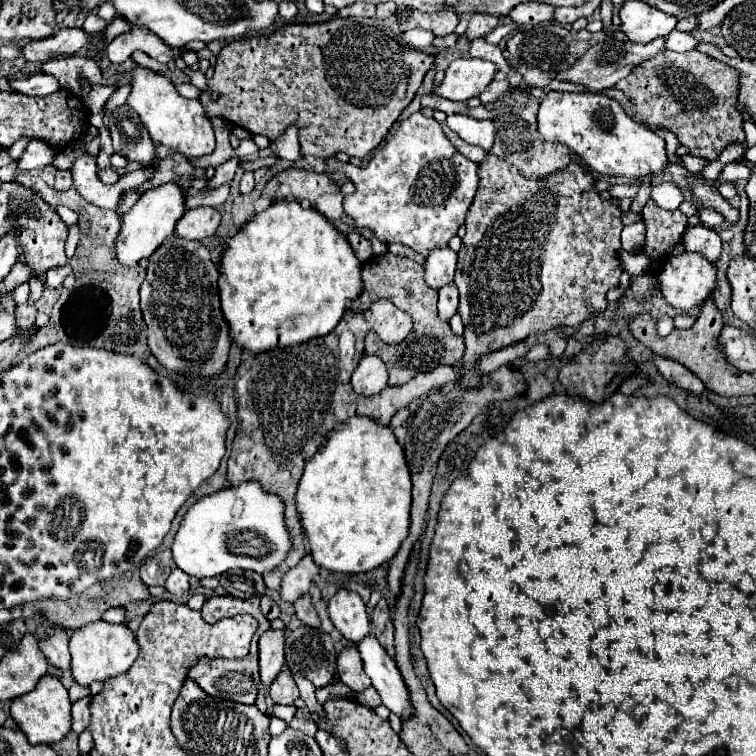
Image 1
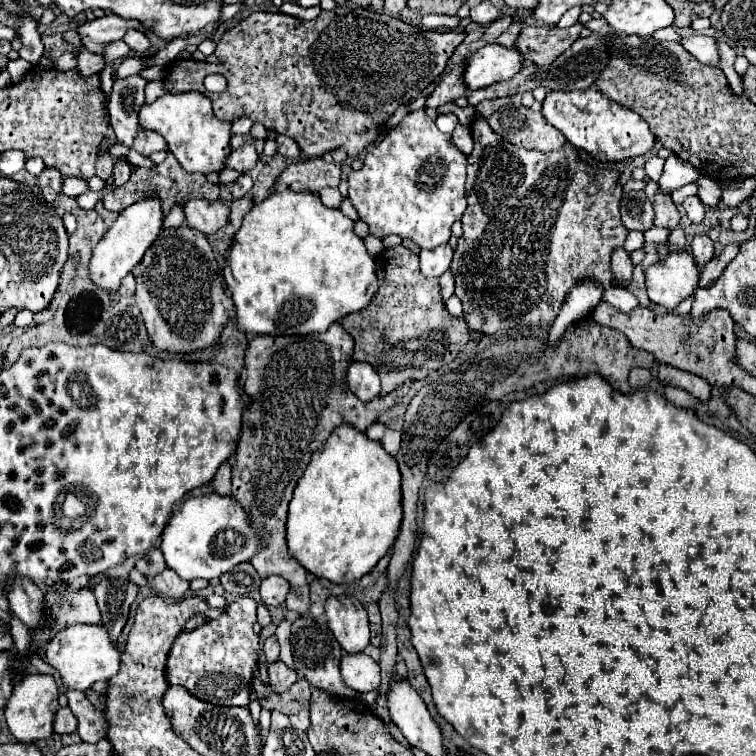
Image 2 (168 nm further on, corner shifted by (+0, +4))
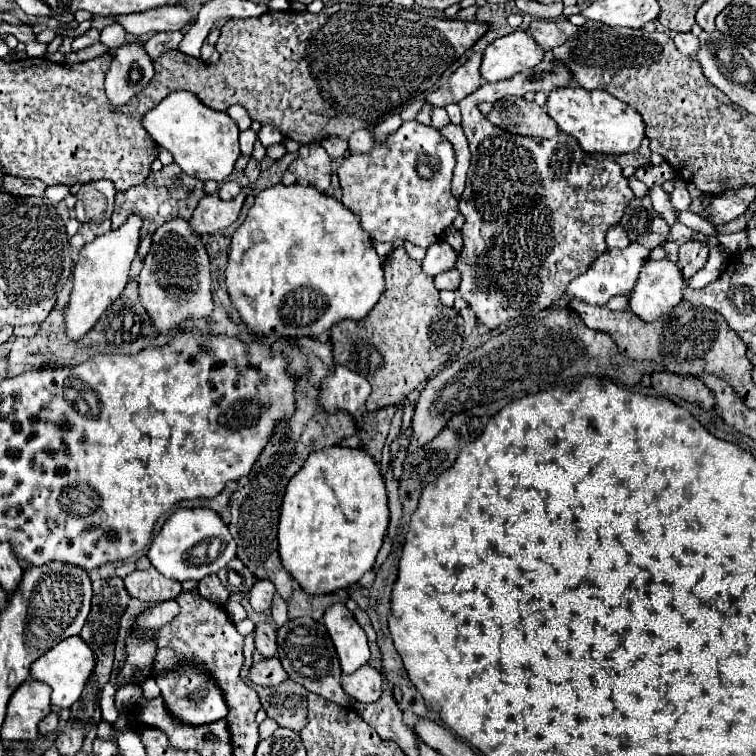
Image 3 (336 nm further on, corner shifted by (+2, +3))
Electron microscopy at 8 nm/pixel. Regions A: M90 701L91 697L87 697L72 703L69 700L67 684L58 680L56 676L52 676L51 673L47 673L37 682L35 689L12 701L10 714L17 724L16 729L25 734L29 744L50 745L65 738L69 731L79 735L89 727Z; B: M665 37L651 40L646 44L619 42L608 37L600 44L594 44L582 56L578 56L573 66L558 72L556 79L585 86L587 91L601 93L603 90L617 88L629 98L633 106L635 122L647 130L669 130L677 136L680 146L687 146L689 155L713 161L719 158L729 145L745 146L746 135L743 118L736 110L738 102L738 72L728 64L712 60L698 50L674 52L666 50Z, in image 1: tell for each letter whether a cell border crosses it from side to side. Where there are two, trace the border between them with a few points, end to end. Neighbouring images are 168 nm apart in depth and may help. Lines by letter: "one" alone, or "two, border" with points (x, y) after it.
A: two, border (72, 703), (69, 708), (69, 727), (71, 730)
B: two, border (665, 49), (642, 60), (614, 87)

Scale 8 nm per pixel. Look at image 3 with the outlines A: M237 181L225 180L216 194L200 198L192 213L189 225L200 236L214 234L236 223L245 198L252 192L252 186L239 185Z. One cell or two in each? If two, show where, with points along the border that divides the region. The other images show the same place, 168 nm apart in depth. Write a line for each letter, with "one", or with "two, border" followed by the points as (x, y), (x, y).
A: two, border (242, 187), (229, 200), (224, 200), (215, 194)

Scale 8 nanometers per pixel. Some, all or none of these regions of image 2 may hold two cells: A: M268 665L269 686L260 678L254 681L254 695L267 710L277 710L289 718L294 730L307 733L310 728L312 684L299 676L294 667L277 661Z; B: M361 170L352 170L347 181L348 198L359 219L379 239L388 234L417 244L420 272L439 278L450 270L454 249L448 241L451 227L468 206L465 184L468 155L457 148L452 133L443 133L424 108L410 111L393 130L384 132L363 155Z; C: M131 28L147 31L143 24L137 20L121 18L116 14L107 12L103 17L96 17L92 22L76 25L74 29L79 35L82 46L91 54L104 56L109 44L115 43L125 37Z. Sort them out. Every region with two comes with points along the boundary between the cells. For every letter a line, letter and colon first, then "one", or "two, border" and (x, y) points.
A: two, border (299, 676), (287, 689), (281, 692), (276, 692), (268, 686)
B: two, border (447, 243), (442, 243), (432, 248), (420, 249)
C: one

